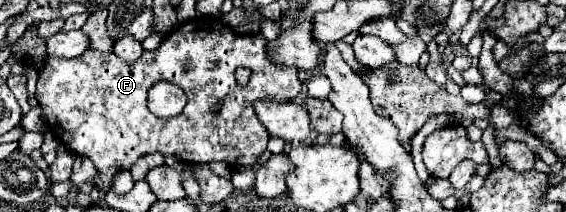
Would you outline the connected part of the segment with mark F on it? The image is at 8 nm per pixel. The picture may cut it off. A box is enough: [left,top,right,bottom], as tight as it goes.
[35,16,301,194]

